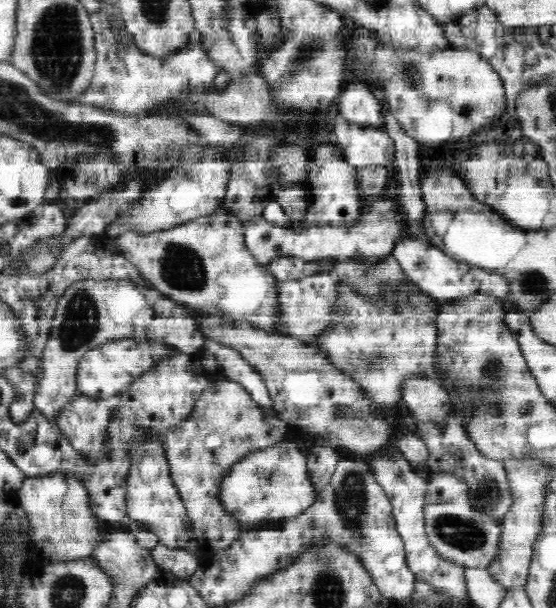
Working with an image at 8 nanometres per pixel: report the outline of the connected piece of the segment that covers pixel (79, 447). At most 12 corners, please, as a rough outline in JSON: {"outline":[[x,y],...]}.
{"outline":[[78,392],[56,426],[78,453],[105,462],[104,435],[118,395]]}

